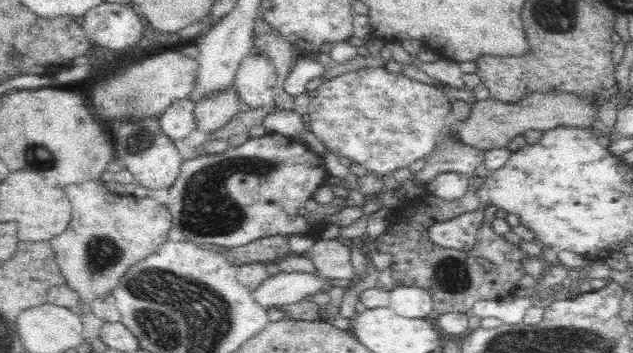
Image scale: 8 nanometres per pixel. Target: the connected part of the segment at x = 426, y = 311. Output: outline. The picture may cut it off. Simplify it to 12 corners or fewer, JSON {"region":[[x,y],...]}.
{"region":[[395,286],[390,308],[404,318],[433,318],[430,293]]}

